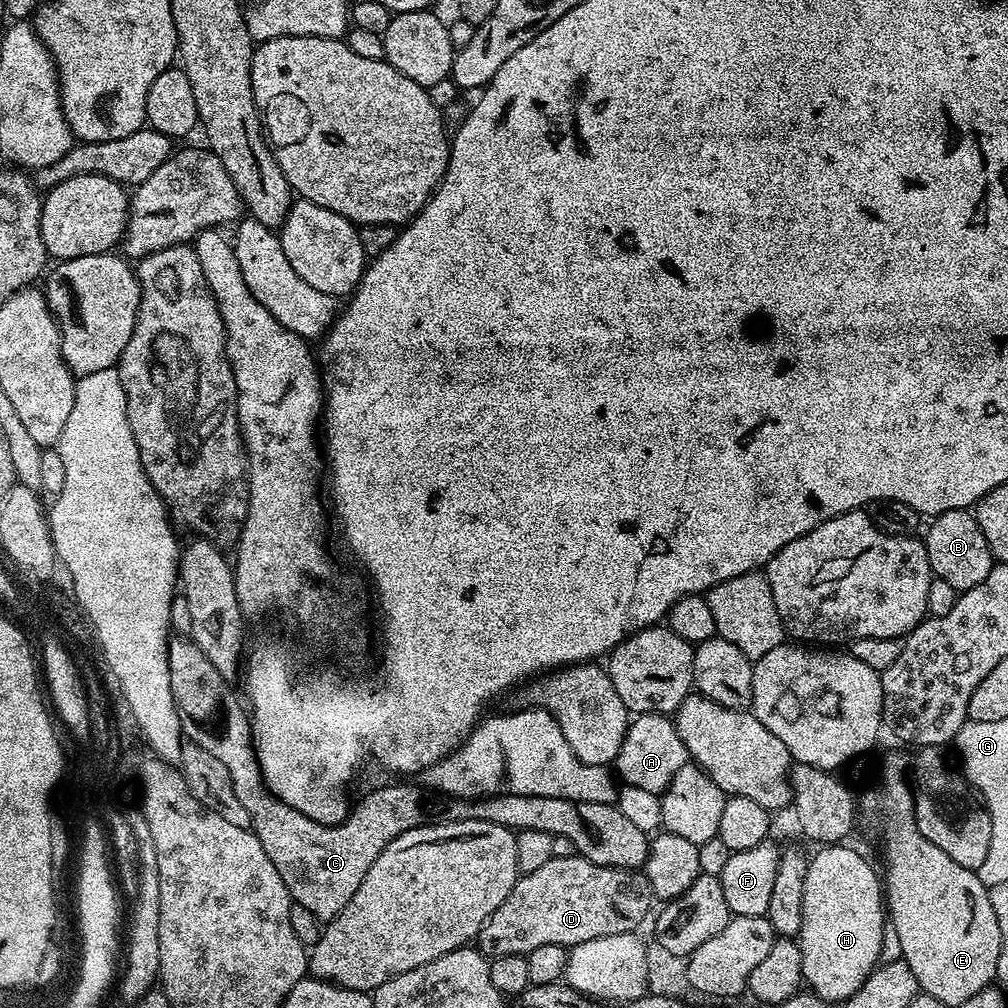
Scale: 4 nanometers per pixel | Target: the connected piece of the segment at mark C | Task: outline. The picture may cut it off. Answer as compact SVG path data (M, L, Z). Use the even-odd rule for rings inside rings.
M173 635L168 641L168 661L170 662L170 690L174 693L174 706L178 710L180 730L185 741L192 741L206 750L226 766L233 783L235 797L242 802L246 814L250 814L251 830L262 842L262 850L266 850L270 862L274 862L274 870L282 874L282 882L286 882L286 890L292 895L295 903L306 906L310 914L314 914L321 922L333 920L337 914L354 898L358 886L362 886L362 878L366 878L366 870L374 866L374 858L398 838L398 834L406 834L406 830L422 828L425 824L433 823L434 818L442 824L450 822L494 822L498 826L506 826L522 832L545 832L553 836L570 838L574 842L577 853L598 866L611 868L643 869L648 858L649 833L638 830L617 808L615 803L599 804L598 802L578 802L553 796L523 796L505 792L498 796L482 796L465 798L463 796L433 795L427 787L416 784L384 784L373 792L368 792L360 801L351 805L351 812L342 823L322 825L312 821L305 814L294 810L294 806L286 806L264 784L260 775L260 763L256 750L252 746L252 726L245 705L232 693L233 685L224 680L214 664L202 650L193 642L191 636Z

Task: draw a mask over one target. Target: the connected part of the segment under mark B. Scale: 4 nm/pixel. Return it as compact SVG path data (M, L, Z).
M969 509L946 510L940 516L931 517L932 524L923 533L922 539L926 546L926 554L930 558L933 577L949 586L954 586L957 593L978 586L990 574L994 566L992 551L986 542L986 534L978 526L975 515Z

